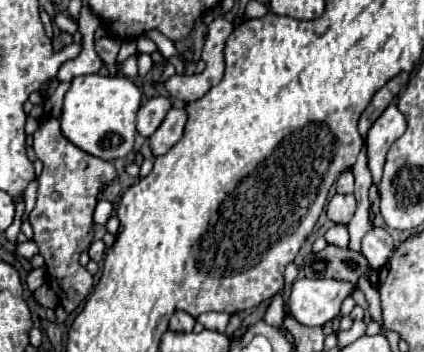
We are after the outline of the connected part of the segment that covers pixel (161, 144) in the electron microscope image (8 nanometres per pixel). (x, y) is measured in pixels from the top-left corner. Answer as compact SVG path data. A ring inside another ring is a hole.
M170 108L166 118L162 120L160 128L148 138L150 140L150 150L154 156L166 154L184 134L188 114L184 108Z

